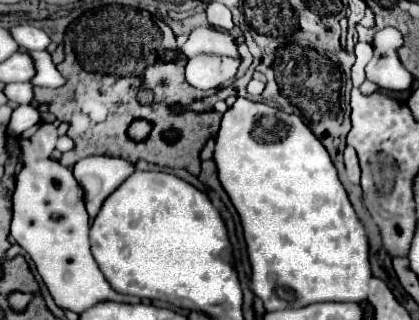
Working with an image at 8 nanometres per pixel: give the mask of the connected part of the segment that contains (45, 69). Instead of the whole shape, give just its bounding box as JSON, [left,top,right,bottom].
[29,51,65,87]

